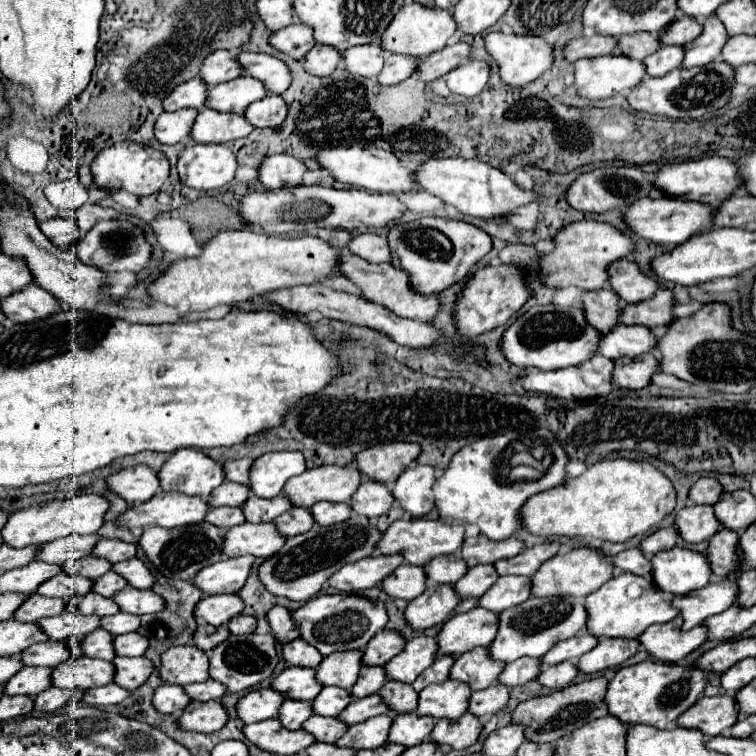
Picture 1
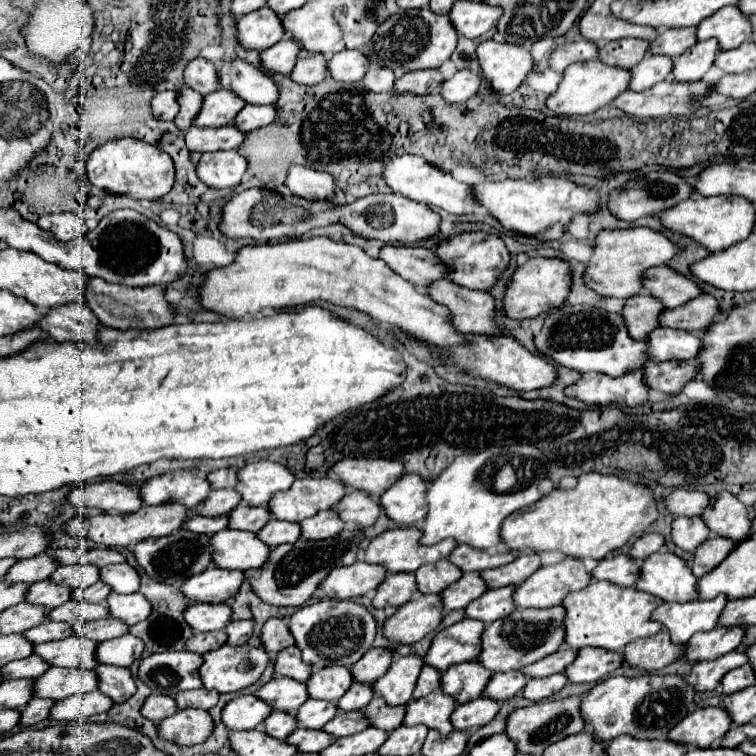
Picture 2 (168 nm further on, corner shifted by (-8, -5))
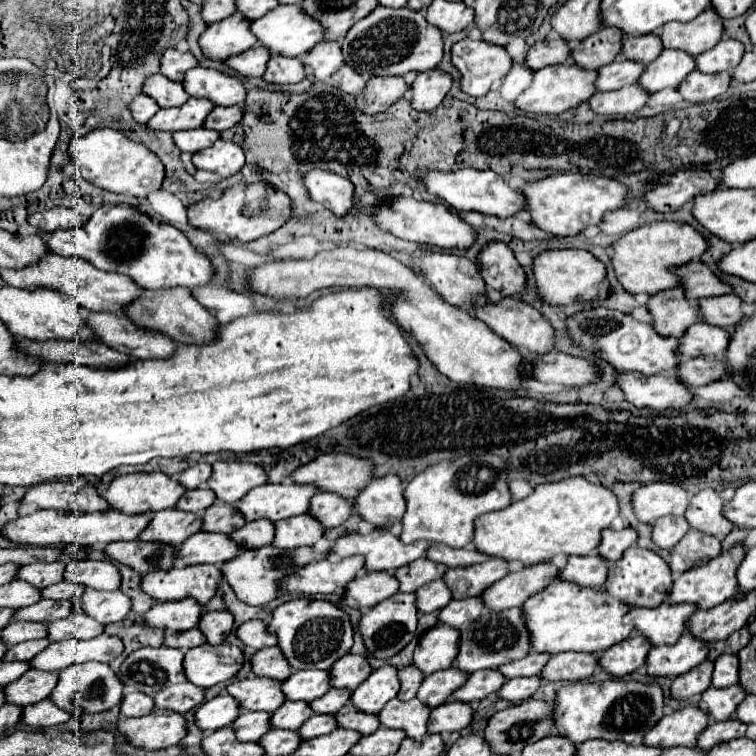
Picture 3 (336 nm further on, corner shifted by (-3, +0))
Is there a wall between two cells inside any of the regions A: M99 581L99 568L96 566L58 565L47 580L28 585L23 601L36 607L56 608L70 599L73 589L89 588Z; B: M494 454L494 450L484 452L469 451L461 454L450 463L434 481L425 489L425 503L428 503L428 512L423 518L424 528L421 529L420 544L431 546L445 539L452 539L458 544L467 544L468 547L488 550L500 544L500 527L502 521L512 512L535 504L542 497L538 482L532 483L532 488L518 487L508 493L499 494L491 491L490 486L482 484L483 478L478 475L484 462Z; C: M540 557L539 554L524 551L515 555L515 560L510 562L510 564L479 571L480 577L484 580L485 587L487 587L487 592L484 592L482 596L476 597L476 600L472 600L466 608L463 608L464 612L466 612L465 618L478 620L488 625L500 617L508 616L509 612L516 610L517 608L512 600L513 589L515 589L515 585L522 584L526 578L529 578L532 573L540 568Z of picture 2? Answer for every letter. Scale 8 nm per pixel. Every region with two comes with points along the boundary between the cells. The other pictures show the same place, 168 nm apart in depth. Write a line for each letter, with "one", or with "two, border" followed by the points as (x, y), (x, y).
A: two, border (47, 579), (60, 584), (72, 589)
B: one
C: two, border (514, 586), (508, 585), (487, 591)

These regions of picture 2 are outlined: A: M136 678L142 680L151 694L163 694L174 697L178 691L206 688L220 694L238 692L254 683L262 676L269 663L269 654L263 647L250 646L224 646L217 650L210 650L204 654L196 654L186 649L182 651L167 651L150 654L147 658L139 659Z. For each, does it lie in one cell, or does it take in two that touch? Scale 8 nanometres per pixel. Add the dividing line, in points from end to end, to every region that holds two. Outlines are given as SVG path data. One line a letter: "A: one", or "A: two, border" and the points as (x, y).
A: two, border (201, 655), (201, 664), (197, 668), (196, 673), (203, 686)

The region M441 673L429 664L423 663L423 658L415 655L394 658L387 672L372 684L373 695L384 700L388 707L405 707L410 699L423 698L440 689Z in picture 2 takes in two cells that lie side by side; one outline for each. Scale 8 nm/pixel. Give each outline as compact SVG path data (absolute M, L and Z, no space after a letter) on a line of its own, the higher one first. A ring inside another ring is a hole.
M415 655L394 658L387 672L372 684L373 695L384 700L388 707L405 707L412 699L423 658Z
M423 663L414 693L412 693L412 699L423 698L433 691L439 691L440 689L441 673L436 668L431 668L429 664Z

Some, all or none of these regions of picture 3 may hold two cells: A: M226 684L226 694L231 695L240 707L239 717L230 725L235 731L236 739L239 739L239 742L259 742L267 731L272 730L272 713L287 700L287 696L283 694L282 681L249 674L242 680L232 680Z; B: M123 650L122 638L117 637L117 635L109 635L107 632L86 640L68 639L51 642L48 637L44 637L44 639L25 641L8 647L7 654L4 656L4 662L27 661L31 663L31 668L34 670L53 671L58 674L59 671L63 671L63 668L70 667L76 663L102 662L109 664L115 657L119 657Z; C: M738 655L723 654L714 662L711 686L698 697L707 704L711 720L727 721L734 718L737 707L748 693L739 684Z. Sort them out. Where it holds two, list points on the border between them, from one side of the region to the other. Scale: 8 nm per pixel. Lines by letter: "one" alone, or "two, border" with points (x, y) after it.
A: two, border (240, 710), (266, 710), (271, 714)
B: two, border (52, 642), (40, 651), (28, 661)
C: two, border (738, 684), (735, 683), (724, 687), (711, 686)

